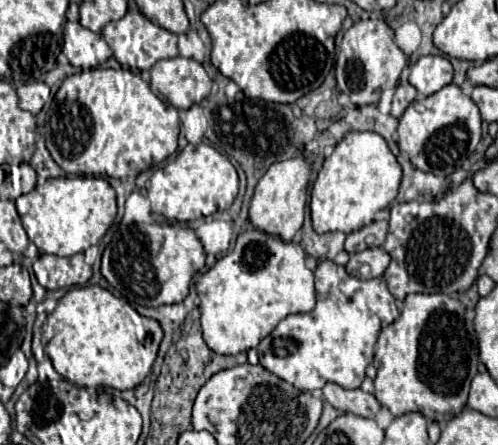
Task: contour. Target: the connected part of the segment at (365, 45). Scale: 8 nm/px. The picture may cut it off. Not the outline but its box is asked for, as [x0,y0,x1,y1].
[336,19,408,105]

